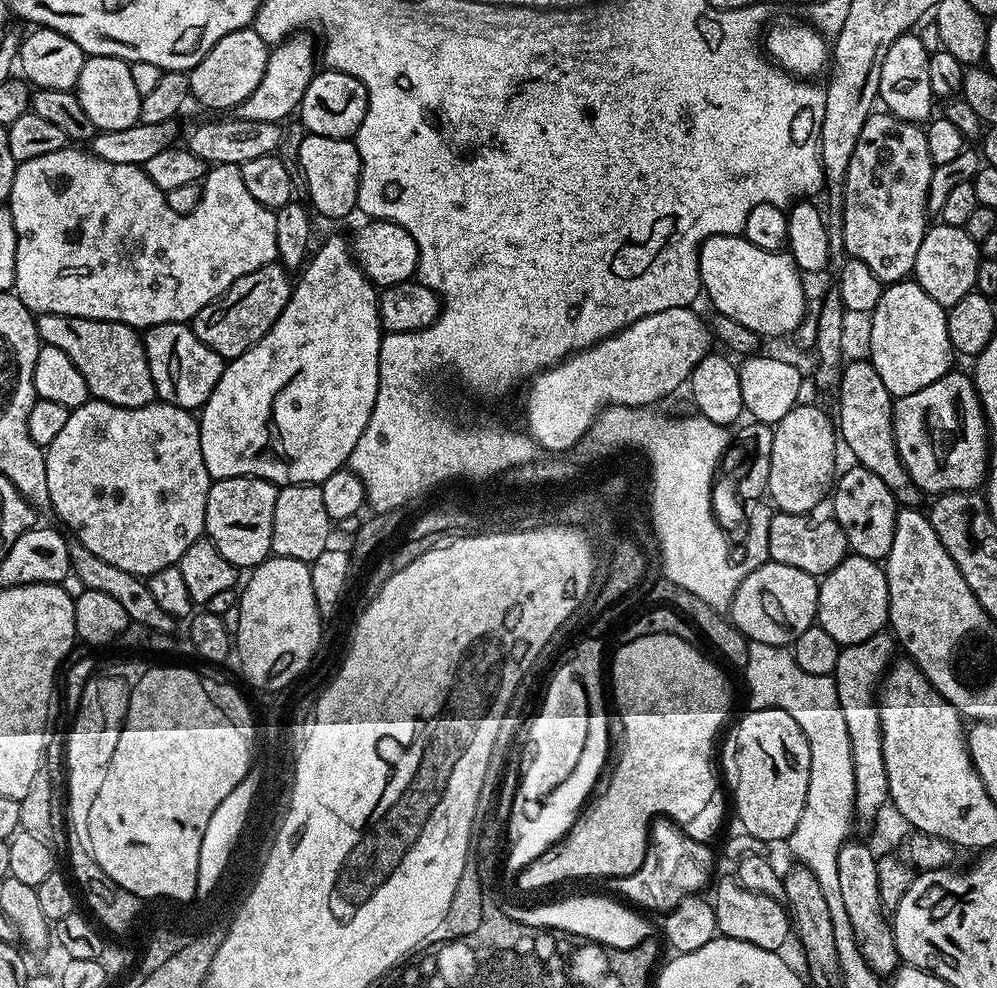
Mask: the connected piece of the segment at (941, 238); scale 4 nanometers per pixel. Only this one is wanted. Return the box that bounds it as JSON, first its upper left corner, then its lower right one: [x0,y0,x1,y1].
[914,223,981,310]

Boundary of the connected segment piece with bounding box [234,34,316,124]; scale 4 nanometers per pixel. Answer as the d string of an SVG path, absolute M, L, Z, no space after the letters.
M294 34L275 45L270 51L263 71L262 82L255 87L250 98L244 100L234 109L234 114L250 122L270 122L280 124L287 121L299 109L306 86L315 76L314 46L306 34Z

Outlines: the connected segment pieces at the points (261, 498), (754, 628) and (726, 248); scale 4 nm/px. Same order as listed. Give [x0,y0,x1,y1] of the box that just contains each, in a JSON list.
[[204,476,277,570],[730,562,819,648],[700,234,806,338]]

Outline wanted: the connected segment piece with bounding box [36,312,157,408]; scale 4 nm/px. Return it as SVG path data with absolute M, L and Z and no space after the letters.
M41 312L36 316L36 329L43 343L70 354L70 362L78 366L95 399L123 408L146 406L157 399L141 333L129 324Z

